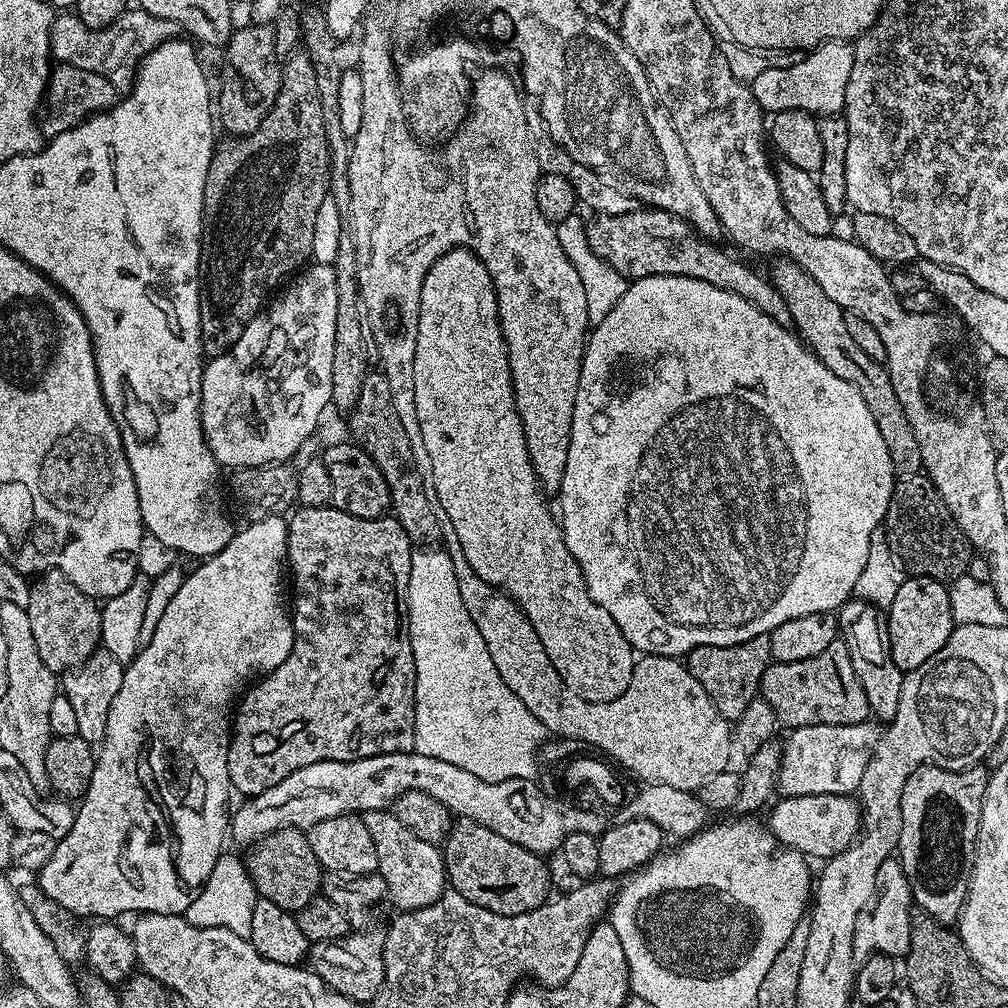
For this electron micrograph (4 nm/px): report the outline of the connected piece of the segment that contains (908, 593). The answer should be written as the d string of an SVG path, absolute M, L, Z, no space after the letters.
M909 575L898 589L893 604L886 610L888 618L888 641L894 666L907 674L922 662L934 658L950 638L954 623L951 616L948 588L930 577Z

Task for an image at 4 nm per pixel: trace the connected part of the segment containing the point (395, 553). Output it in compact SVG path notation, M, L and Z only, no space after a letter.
M300 506L291 513L288 520L288 559L286 564L290 569L291 587L292 584L296 587L296 608L294 604L290 612L292 628L296 631L296 637L286 662L282 662L282 666L278 666L267 676L257 679L243 693L242 699L235 709L228 742L228 782L235 791L237 788L241 792L241 797L251 798L262 794L266 790L270 790L270 786L278 786L278 782L282 782L282 778L286 778L314 762L346 762L358 758L370 758L378 754L411 752L415 749L416 667L408 629L408 583L410 582L413 551L412 539L391 515L382 516L378 520L367 520L366 518L354 518L354 514L346 514L331 506L326 508Z

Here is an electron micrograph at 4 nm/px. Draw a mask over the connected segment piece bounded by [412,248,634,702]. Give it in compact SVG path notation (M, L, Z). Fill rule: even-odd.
M451 248L446 254L442 254L430 266L426 278L422 282L422 294L420 295L420 309L418 310L418 334L416 335L416 349L414 350L414 362L412 363L412 381L414 382L414 410L418 418L418 426L422 430L422 442L426 442L426 454L430 454L430 466L432 467L432 477L434 486L431 491L434 493L435 503L439 511L450 518L450 526L454 534L458 534L458 542L462 542L462 554L466 554L466 562L480 578L505 592L511 600L522 609L528 616L528 621L534 626L550 662L554 662L554 670L562 674L562 682L574 694L578 694L584 700L590 702L610 702L618 698L630 686L632 677L632 666L634 663L634 650L630 642L618 630L618 622L594 602L594 598L588 596L586 582L574 554L564 541L563 527L552 512L548 509L545 493L542 485L536 479L536 471L532 465L532 459L528 453L528 439L524 433L524 427L520 421L520 415L516 409L516 399L512 389L512 371L508 361L508 344L504 340L504 335L500 329L500 315L498 314L498 302L496 301L496 291L494 282L486 270L486 266L470 251L469 248Z

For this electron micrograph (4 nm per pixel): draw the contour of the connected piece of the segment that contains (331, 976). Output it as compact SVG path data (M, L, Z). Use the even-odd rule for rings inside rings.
M352 930L340 940L312 944L310 968L322 982L351 1000L370 1002L384 981L384 938L376 930Z

